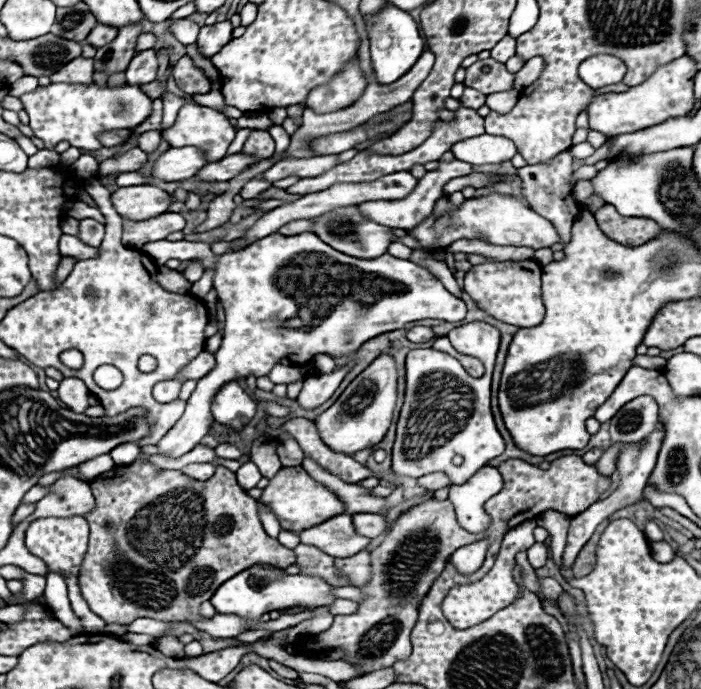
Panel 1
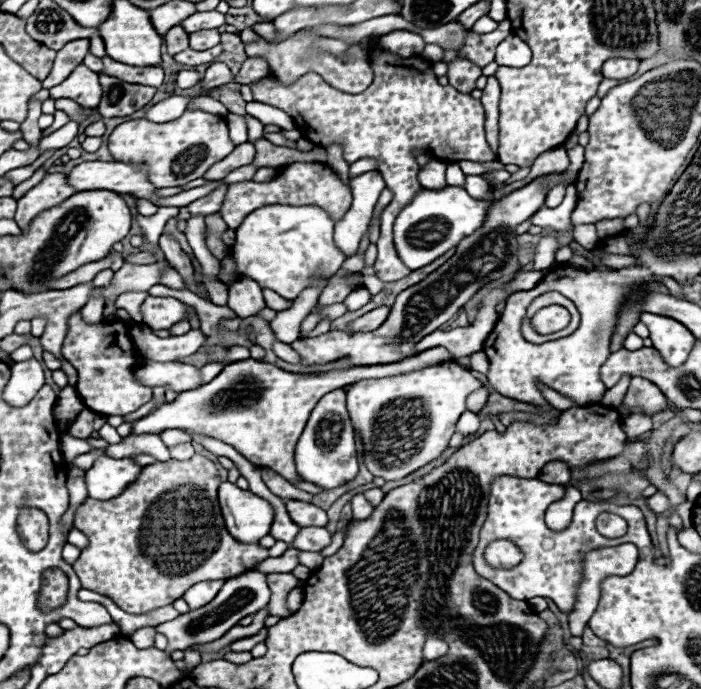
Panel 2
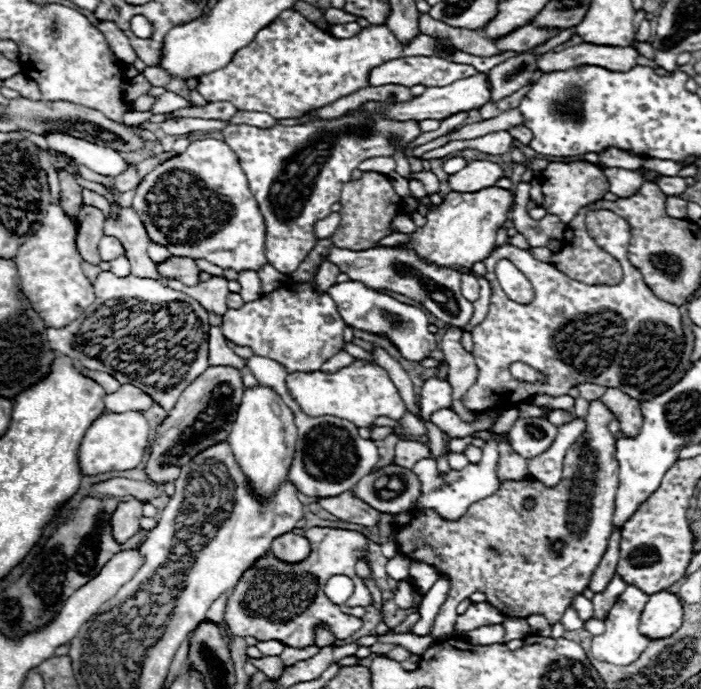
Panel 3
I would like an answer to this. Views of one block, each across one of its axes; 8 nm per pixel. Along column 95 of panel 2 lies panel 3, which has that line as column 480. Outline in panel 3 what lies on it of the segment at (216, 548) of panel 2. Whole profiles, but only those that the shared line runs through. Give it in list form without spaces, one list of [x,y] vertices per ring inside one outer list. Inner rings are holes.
[[[592,400],[586,416],[586,432],[584,432],[584,444],[586,448],[568,448],[564,456],[564,472],[562,482],[556,488],[542,488],[540,482],[524,480],[522,484],[502,484],[498,492],[488,496],[486,500],[478,500],[472,504],[458,522],[444,520],[434,514],[434,510],[414,514],[410,526],[396,526],[390,514],[382,514],[380,520],[380,536],[386,540],[390,536],[390,530],[396,530],[396,542],[398,550],[406,554],[410,560],[420,560],[426,564],[434,564],[434,568],[444,574],[450,580],[450,592],[446,602],[442,604],[440,612],[434,618],[434,626],[430,630],[430,636],[434,640],[448,640],[452,636],[452,626],[456,622],[456,606],[466,600],[472,592],[484,592],[488,596],[488,602],[494,604],[502,614],[514,616],[514,618],[528,618],[530,614],[542,614],[550,624],[558,622],[572,602],[576,594],[582,594],[588,588],[588,582],[602,560],[608,538],[612,534],[612,518],[614,518],[614,498],[618,490],[618,462],[616,462],[616,440],[612,438],[612,432],[608,430],[608,424],[614,420],[614,414],[600,402]],[[534,496],[536,506],[534,510],[524,510],[522,502],[524,498]],[[554,540],[566,540],[564,552],[560,556],[554,556],[548,552],[550,542]]]

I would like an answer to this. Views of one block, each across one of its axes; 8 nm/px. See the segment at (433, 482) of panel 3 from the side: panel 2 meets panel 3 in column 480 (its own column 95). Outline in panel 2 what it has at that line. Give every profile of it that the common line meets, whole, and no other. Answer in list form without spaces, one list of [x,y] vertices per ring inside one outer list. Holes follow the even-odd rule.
[[[100,456],[94,460],[94,466],[86,472],[88,496],[94,500],[116,498],[128,484],[132,484],[142,472],[132,458],[108,458]]]

